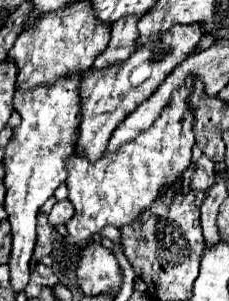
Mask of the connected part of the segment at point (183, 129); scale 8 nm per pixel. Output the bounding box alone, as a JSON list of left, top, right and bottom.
[57,84,195,274]

